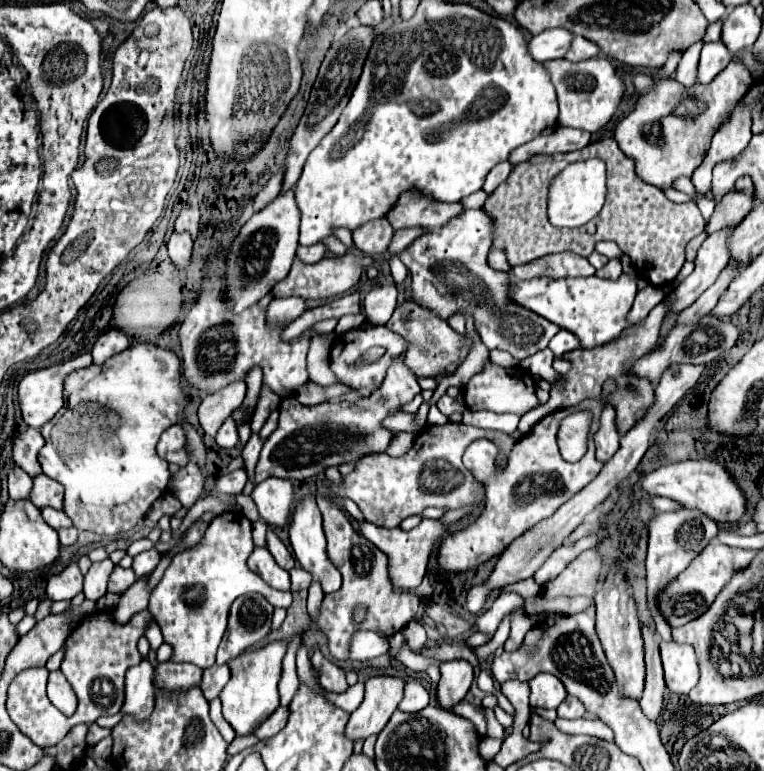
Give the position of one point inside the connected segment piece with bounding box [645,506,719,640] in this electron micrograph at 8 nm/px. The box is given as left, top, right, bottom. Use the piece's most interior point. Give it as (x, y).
(667, 555)

